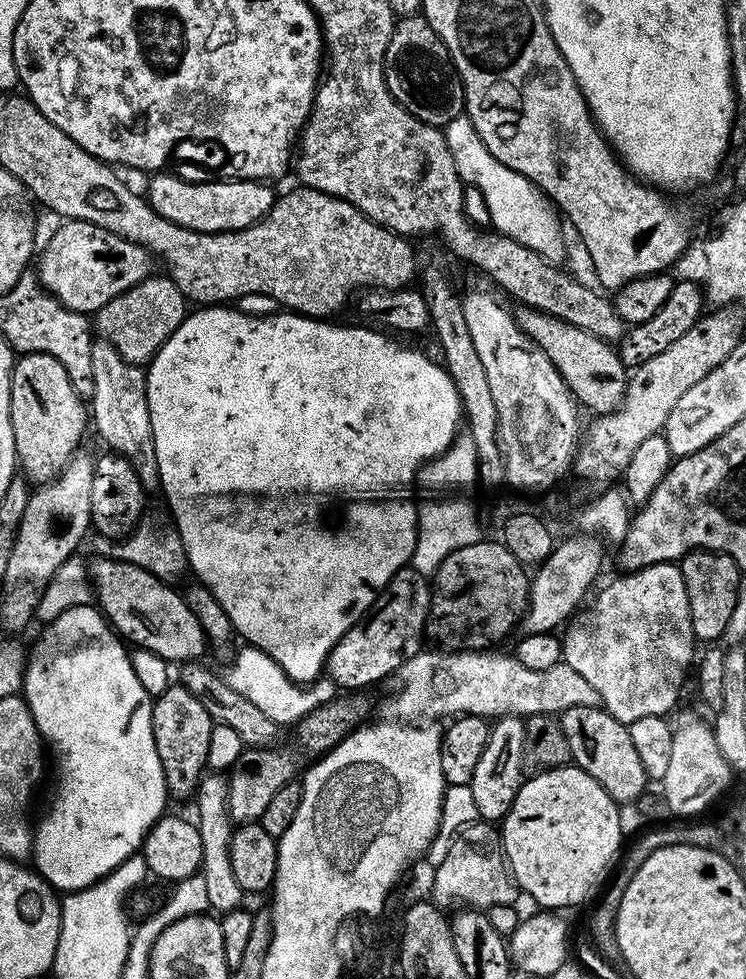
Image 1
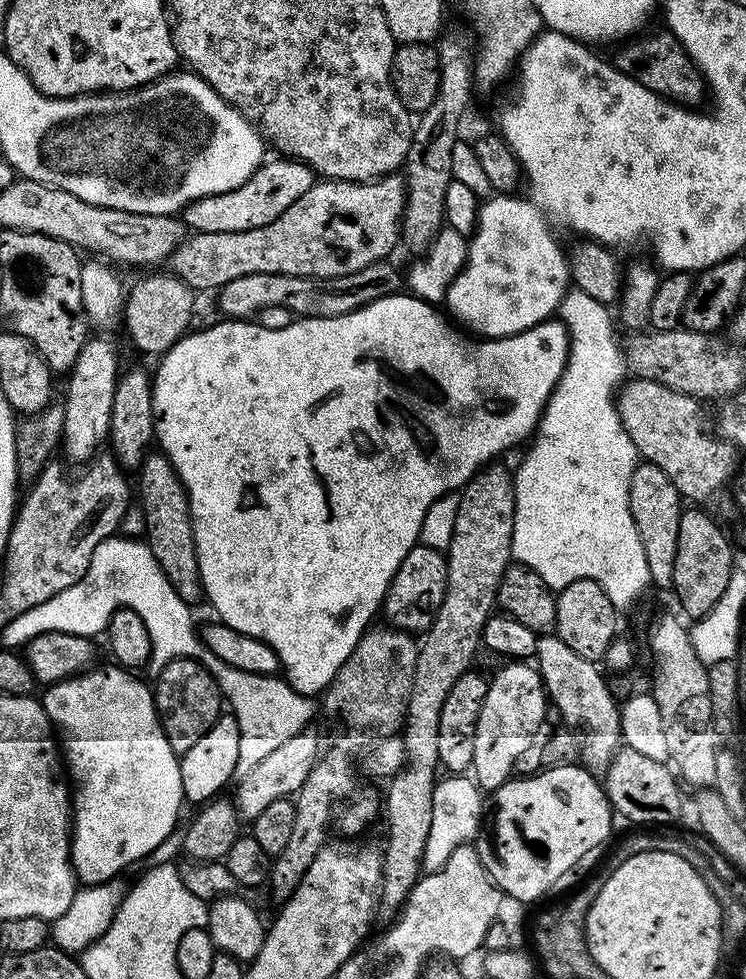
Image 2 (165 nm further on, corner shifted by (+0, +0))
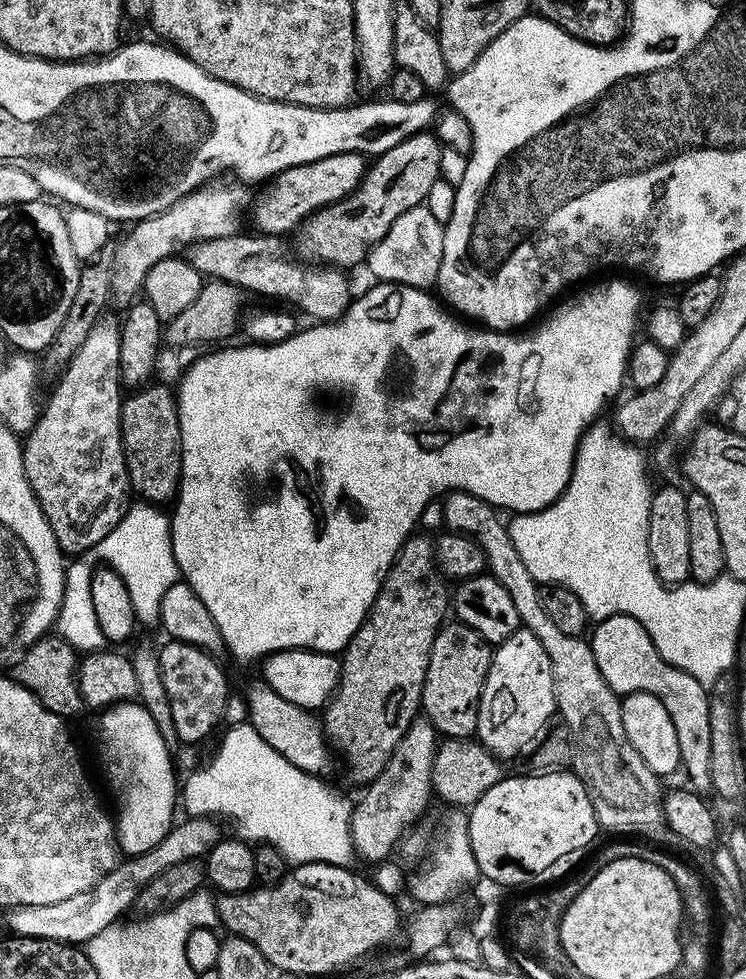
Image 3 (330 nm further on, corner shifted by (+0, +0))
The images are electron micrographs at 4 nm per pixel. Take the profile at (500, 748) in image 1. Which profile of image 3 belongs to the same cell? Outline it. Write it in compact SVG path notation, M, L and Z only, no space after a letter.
M522 626L510 634L506 642L495 645L478 706L475 739L484 745L485 750L492 752L497 760L507 762L524 747L527 749L549 727L548 719L556 715L550 658L546 658L542 642L538 642L538 638L534 638L534 634Z

